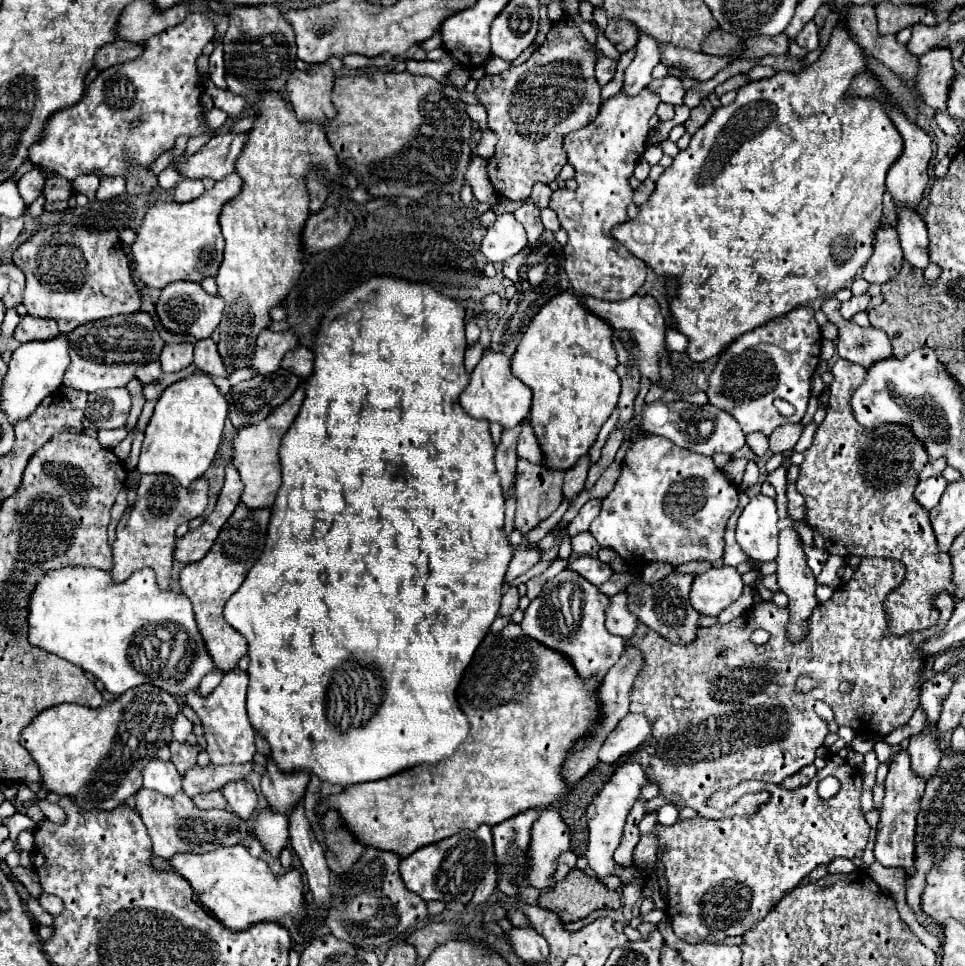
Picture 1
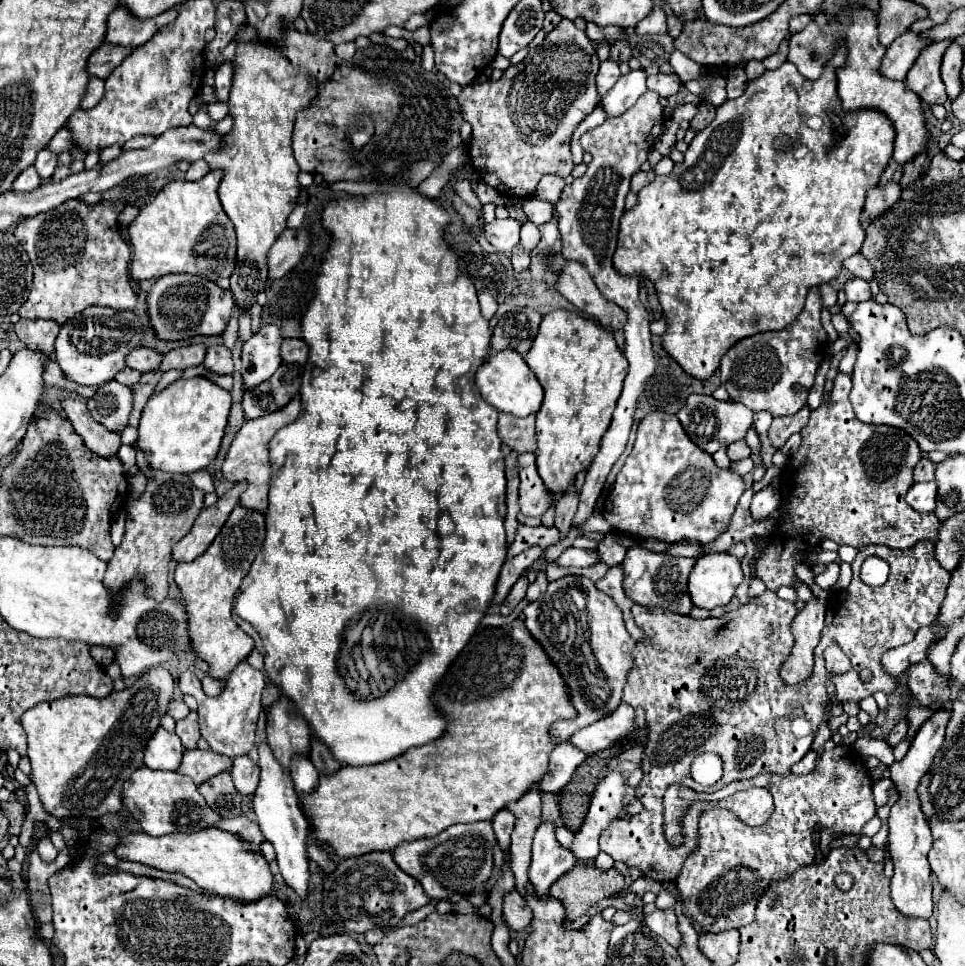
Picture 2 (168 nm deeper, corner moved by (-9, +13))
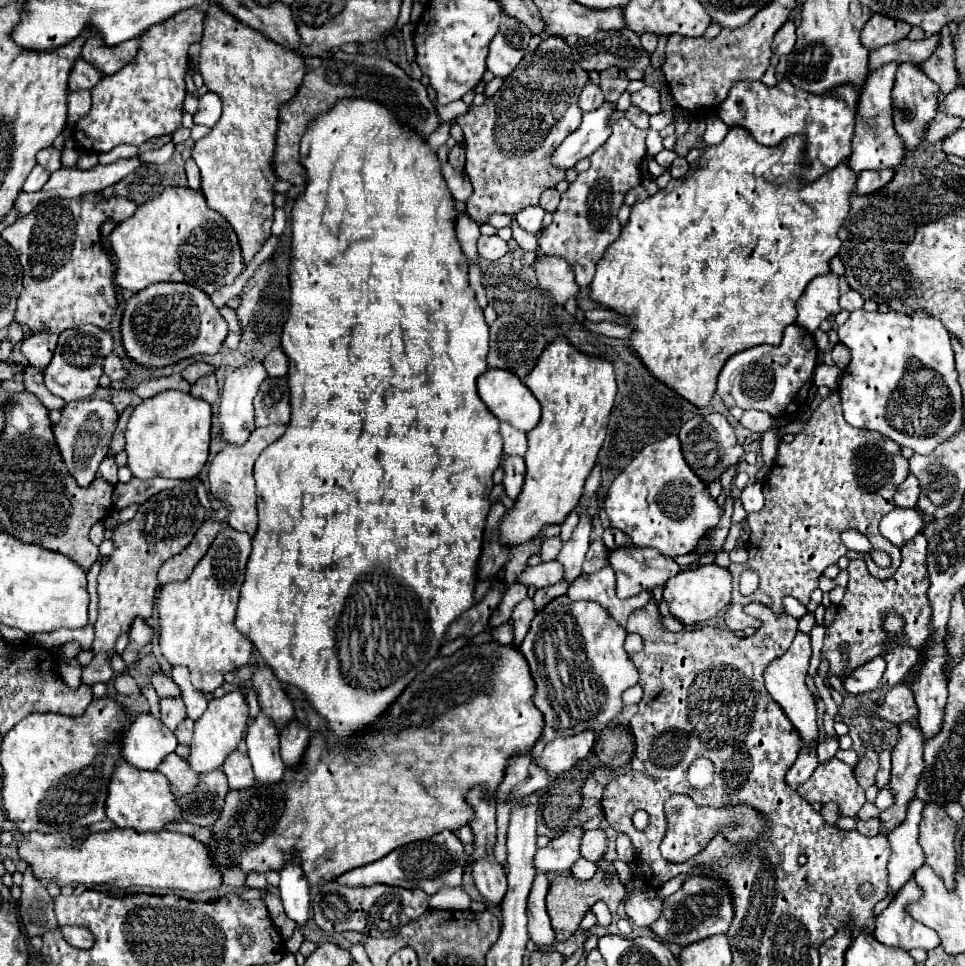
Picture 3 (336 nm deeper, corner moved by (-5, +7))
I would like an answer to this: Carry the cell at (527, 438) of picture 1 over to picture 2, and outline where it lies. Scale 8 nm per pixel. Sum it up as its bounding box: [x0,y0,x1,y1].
[499,413,537,453]

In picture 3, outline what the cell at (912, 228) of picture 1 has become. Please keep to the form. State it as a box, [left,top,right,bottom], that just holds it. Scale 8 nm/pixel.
[893,63,939,151]

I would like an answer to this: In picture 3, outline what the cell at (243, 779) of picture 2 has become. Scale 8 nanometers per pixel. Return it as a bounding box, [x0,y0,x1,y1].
[223,751,255,791]

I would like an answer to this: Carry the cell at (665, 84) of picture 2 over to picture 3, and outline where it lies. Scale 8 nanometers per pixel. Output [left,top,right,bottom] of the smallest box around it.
[631,85,661,115]

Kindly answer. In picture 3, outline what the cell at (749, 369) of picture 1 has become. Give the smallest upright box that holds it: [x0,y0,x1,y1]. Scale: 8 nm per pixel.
[717,325,817,417]

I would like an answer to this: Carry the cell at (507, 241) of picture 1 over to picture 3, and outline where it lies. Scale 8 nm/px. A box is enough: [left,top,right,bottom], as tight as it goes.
[477,235,509,261]

